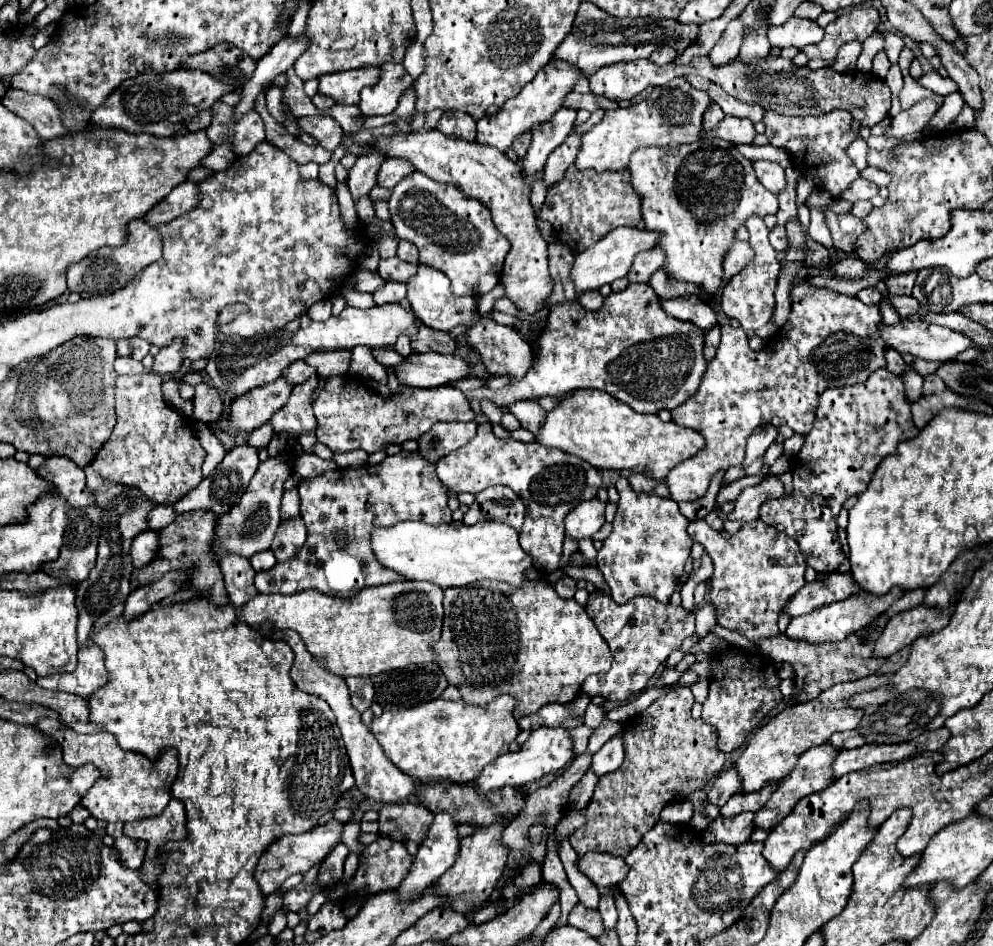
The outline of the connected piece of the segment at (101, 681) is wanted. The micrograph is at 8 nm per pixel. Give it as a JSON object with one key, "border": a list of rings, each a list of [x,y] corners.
{"border":[[[88,640],[86,646],[78,654],[76,672],[38,678],[38,686],[88,698],[94,690],[102,688],[106,684],[106,680],[108,680],[108,672],[104,666],[104,654],[96,644],[92,644]]]}

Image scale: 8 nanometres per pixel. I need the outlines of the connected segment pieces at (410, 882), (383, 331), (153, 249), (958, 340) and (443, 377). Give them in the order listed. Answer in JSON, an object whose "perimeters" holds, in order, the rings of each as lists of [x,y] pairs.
{"perimeters":[[[[444,812],[444,814],[434,816],[434,822],[428,830],[428,838],[422,842],[418,854],[414,856],[414,862],[412,862],[408,876],[404,878],[404,882],[398,888],[398,894],[402,898],[412,898],[414,894],[420,894],[422,890],[426,890],[432,882],[436,882],[454,864],[454,860],[458,856],[458,848],[460,848],[460,838],[458,838],[456,828],[458,828],[458,824],[454,824],[450,814]]],[[[382,304],[370,310],[358,310],[346,306],[340,316],[332,316],[324,322],[310,322],[308,328],[300,328],[292,342],[296,346],[308,346],[312,350],[352,350],[354,346],[368,346],[368,348],[392,348],[400,334],[414,336],[418,334],[418,318],[410,308],[402,304]]],[[[142,218],[130,222],[130,232],[128,232],[128,242],[120,248],[110,248],[104,246],[84,258],[78,264],[72,264],[68,268],[68,290],[70,292],[80,292],[84,298],[94,298],[102,294],[112,294],[118,288],[126,286],[142,268],[148,264],[156,262],[162,256],[162,236],[158,234],[156,228],[148,226]]],[[[900,320],[894,326],[882,324],[882,338],[886,338],[888,348],[926,360],[952,360],[972,346],[972,340],[964,334],[922,320]]],[[[410,354],[402,364],[390,368],[402,386],[438,388],[452,380],[470,376],[470,366],[452,354]]]]}

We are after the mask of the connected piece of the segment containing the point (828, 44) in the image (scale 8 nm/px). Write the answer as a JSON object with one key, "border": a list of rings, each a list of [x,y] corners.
{"border":[[[872,6],[852,8],[850,12],[838,16],[832,24],[826,26],[826,36],[822,42],[806,46],[802,48],[802,52],[808,58],[834,60],[842,44],[852,42],[852,40],[864,42],[876,30],[878,22],[880,22],[880,16],[876,8]]]}

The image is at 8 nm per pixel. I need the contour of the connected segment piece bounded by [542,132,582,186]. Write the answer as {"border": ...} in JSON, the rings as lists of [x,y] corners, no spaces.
{"border":[[[572,132],[566,142],[562,146],[558,146],[558,150],[554,150],[544,166],[544,182],[546,186],[558,182],[564,178],[568,166],[574,164],[574,158],[578,156],[578,146],[582,146],[582,134],[580,132]]]}

